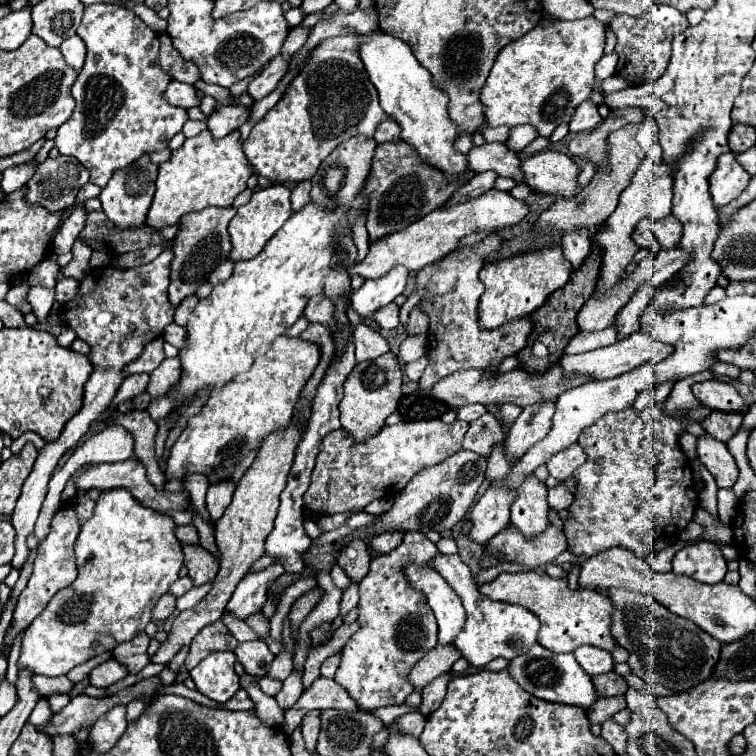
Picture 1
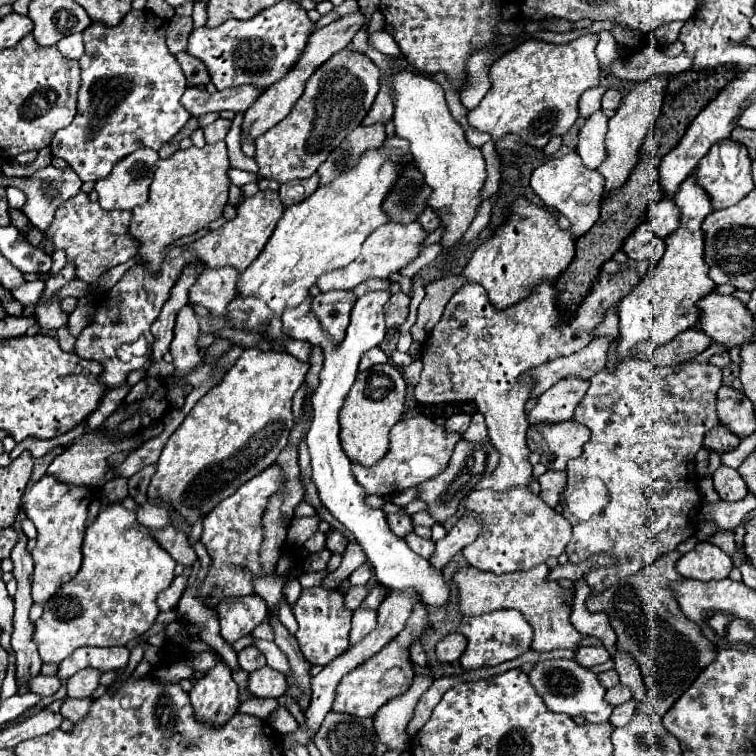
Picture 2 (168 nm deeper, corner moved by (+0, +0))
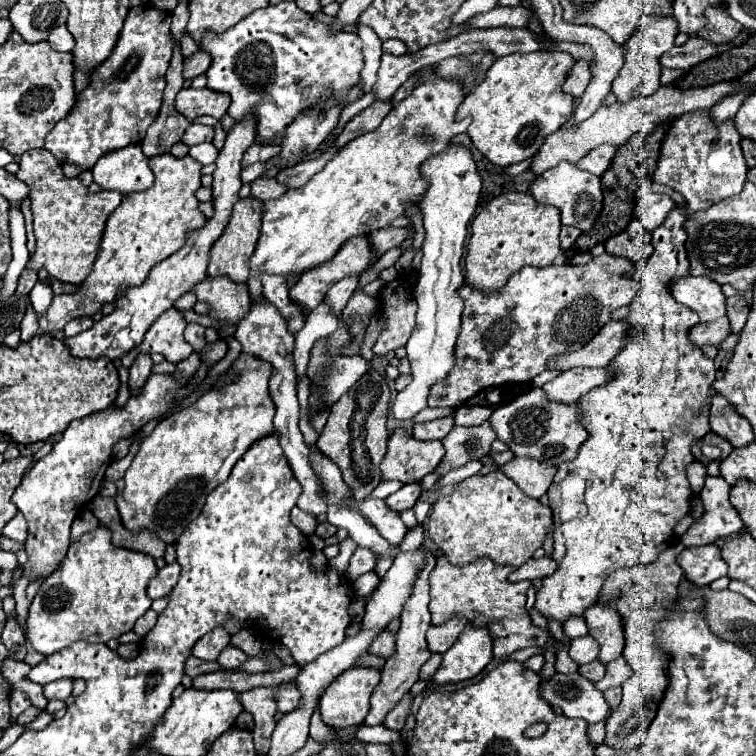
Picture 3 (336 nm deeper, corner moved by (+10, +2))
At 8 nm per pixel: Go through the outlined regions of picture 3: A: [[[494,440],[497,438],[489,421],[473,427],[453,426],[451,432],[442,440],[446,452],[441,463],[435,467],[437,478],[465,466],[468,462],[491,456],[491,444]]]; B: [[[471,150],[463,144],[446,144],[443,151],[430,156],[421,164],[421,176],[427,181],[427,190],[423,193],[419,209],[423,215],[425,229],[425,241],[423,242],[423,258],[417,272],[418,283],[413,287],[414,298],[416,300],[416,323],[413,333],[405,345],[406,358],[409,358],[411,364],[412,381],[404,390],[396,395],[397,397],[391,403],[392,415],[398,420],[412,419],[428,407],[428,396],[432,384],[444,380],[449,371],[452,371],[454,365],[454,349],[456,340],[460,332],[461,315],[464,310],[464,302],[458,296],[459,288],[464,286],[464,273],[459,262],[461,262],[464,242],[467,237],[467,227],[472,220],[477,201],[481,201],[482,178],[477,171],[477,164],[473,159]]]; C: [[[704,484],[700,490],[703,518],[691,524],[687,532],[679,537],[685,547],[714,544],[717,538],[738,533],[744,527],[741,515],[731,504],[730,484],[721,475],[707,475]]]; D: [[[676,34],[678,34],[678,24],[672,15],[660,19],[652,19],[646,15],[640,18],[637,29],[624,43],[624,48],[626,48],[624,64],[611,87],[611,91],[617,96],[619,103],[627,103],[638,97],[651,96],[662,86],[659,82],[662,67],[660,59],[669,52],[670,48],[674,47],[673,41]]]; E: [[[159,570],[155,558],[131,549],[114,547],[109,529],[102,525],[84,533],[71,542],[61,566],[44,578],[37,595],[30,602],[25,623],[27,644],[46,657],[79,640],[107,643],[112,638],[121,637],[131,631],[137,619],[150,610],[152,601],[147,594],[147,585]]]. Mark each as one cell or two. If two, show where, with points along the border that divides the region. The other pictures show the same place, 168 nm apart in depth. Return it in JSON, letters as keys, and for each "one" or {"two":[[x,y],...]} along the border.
{"A":"one","B":"one","C":"one","D":"one","E":"one"}

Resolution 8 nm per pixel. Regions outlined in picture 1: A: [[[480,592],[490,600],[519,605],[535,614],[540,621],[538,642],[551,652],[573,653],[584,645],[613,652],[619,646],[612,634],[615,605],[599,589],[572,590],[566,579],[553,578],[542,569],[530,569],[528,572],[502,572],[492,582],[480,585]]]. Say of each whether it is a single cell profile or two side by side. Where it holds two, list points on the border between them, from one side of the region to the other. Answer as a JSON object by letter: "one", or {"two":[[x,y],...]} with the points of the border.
{"A":"one"}

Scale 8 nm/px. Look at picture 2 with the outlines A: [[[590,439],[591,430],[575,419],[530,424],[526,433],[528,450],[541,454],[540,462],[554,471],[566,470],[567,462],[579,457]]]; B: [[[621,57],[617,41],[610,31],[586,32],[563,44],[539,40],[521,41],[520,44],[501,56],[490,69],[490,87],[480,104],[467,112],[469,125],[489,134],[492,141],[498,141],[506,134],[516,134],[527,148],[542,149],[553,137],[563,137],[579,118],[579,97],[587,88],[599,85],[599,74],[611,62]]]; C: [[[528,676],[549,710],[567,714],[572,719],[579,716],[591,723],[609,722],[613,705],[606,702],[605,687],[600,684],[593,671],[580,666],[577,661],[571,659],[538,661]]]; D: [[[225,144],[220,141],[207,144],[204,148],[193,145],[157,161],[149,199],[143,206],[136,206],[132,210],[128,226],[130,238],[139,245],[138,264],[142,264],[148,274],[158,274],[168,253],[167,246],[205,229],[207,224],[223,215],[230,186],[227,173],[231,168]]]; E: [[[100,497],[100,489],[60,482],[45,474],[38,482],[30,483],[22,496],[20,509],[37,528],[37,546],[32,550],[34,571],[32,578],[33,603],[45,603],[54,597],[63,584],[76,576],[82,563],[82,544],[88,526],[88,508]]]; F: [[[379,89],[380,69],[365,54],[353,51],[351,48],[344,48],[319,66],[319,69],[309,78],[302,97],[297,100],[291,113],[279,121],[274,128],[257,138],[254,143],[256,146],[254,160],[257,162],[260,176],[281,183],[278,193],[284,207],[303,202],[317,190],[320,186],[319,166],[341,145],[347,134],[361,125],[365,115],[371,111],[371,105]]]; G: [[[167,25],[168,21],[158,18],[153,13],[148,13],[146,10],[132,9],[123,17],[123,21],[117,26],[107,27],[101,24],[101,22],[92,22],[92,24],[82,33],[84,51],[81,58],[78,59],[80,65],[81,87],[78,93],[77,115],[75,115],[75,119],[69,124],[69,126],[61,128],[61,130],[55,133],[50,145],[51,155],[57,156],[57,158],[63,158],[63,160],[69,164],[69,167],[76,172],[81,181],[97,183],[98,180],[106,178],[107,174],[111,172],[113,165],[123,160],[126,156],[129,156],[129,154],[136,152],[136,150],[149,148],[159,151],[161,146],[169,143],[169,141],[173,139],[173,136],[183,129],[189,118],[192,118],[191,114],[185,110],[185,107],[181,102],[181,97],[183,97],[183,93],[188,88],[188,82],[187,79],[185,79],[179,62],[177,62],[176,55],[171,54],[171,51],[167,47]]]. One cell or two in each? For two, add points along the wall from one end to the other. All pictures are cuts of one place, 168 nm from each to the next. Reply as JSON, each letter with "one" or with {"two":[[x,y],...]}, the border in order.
{"A":"one","B":{"two":[[597,33],[594,54],[601,69]]},"C":"one","D":"one","E":"one","F":{"two":[[317,173],[299,178],[281,183]]},"G":"one"}

